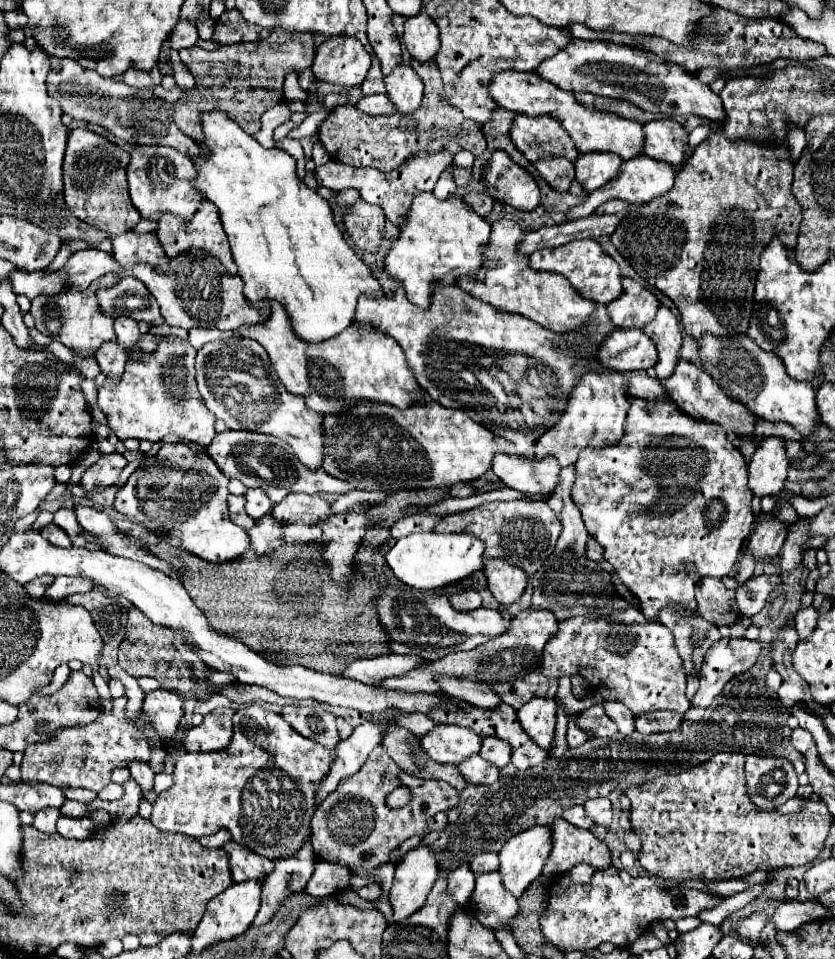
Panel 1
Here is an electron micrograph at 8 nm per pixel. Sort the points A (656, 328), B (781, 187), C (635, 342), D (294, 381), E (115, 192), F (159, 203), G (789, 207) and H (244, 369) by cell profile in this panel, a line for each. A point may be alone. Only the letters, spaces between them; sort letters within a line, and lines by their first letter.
A
B G
C
D
E
F
H

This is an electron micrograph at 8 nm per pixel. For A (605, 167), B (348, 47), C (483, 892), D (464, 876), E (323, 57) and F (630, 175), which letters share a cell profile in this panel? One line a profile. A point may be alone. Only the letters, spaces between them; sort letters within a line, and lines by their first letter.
A
B E
C
D
F

